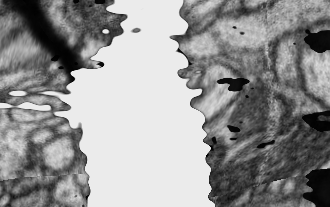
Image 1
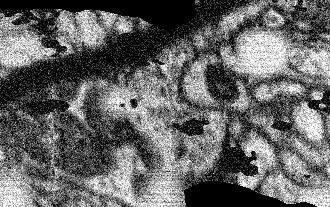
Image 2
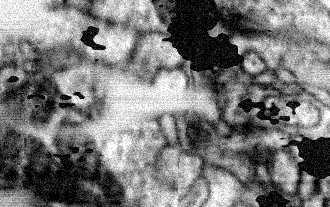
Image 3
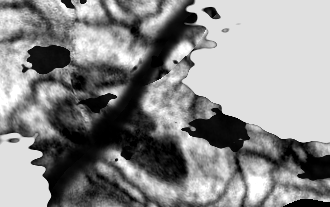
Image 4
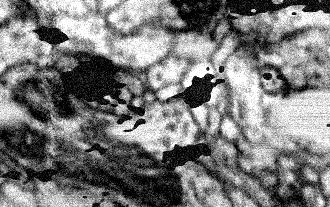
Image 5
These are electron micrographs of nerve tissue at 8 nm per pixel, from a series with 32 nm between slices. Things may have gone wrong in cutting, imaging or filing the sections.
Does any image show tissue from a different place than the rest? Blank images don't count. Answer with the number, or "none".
none

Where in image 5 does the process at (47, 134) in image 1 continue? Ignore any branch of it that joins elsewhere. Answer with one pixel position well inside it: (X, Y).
(329, 184)

